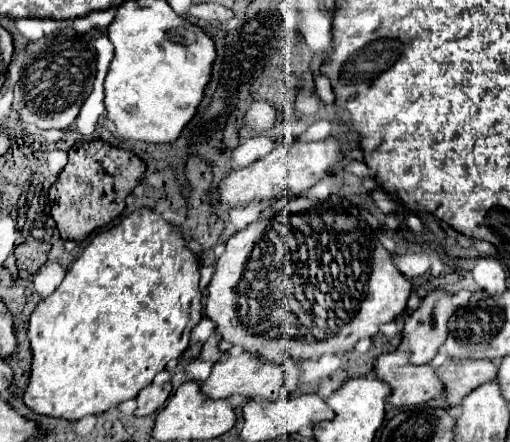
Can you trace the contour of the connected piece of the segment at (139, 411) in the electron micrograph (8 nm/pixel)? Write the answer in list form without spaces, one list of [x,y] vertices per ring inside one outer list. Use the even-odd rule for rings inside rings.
[[[170,382],[162,384],[162,386],[156,386],[156,384],[150,384],[146,386],[138,396],[136,396],[136,402],[138,402],[138,408],[134,412],[134,416],[148,416],[152,412],[156,412],[170,396]]]

